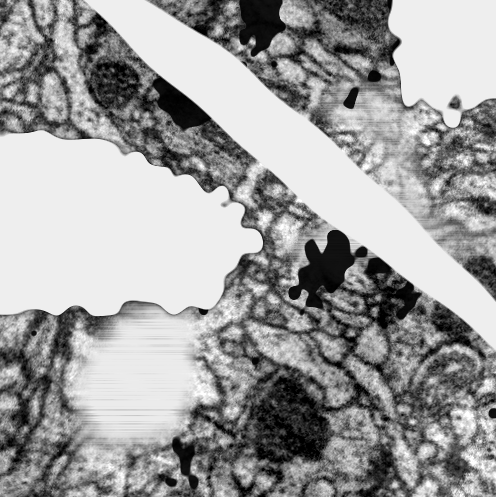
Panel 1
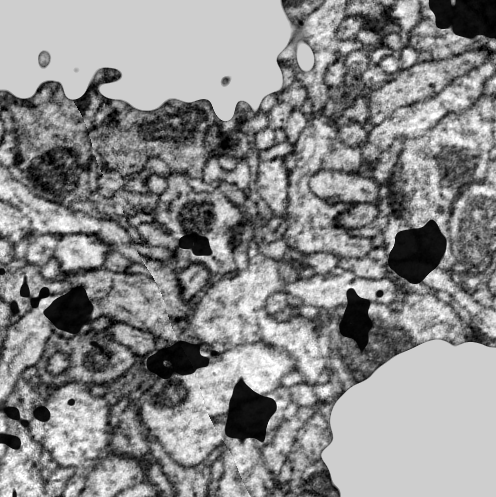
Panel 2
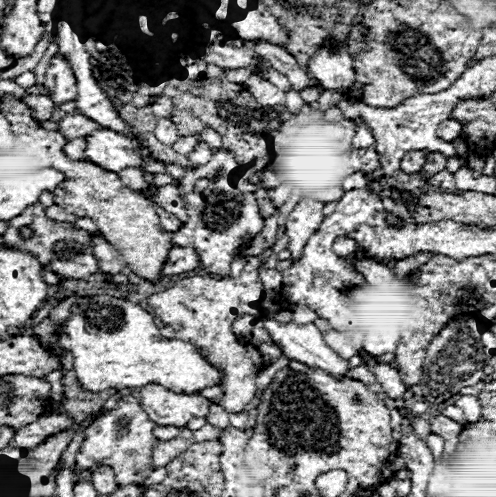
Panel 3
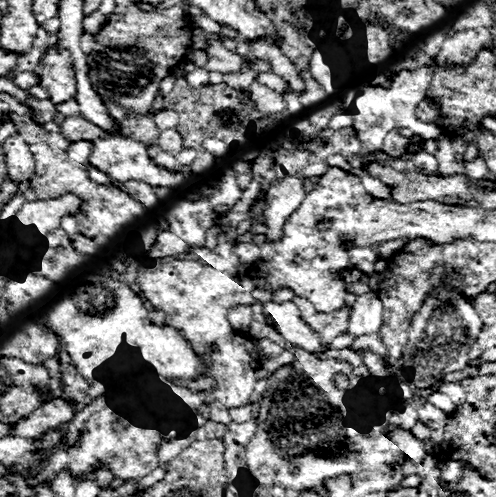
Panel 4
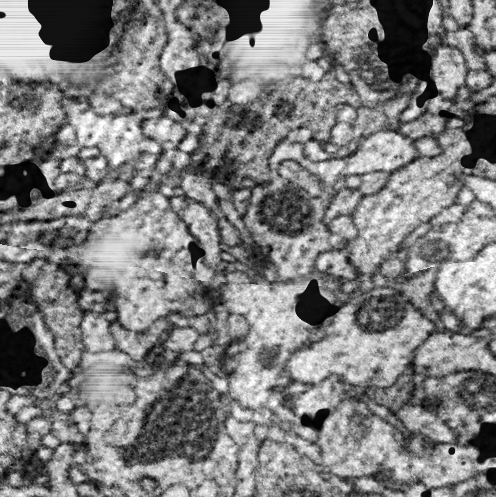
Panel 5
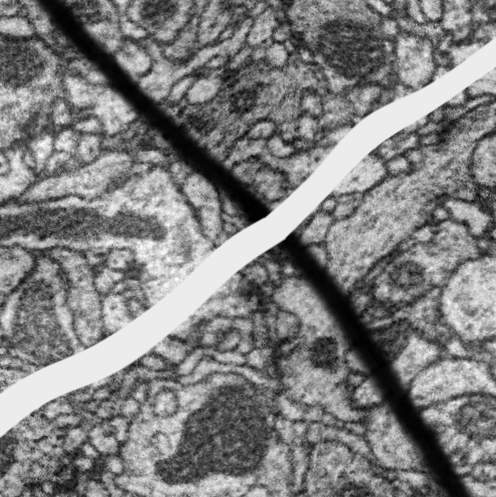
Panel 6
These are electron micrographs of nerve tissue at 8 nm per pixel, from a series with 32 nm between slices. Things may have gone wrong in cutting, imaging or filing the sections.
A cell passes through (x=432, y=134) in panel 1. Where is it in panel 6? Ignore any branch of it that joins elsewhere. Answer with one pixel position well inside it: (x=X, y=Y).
(x=89, y=147)

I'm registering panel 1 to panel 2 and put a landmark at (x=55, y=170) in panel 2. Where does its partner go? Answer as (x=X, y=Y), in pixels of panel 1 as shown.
(x=115, y=80)

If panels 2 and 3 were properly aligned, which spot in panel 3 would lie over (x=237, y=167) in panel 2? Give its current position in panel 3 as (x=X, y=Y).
(x=280, y=187)

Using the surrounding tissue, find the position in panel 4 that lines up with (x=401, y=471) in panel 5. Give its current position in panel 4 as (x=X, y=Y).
(x=80, y=467)

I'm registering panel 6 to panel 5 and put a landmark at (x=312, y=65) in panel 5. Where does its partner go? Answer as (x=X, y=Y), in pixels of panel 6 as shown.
(x=277, y=48)

